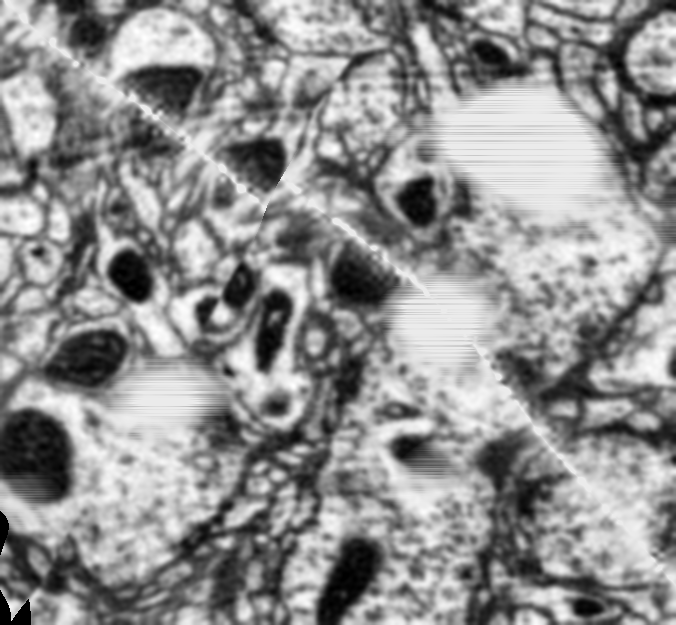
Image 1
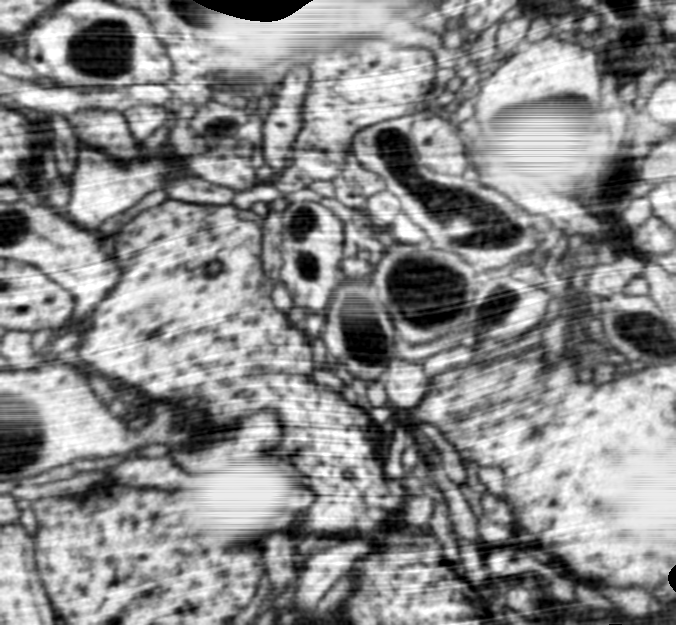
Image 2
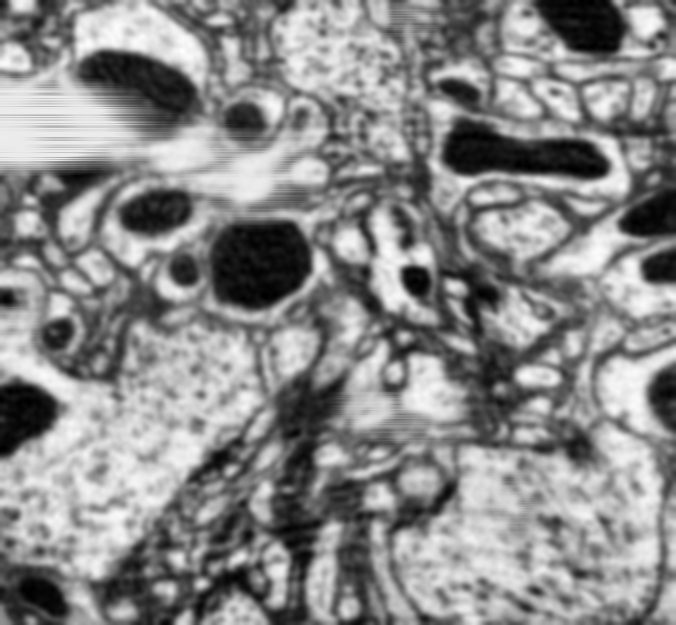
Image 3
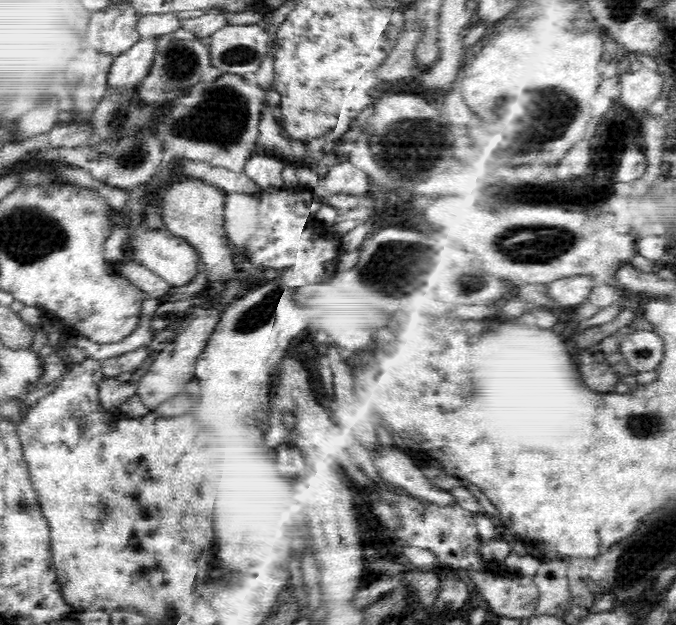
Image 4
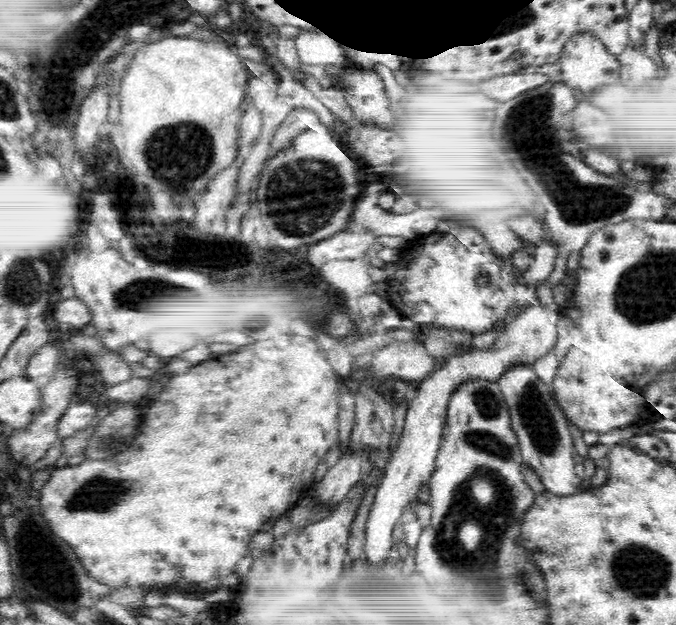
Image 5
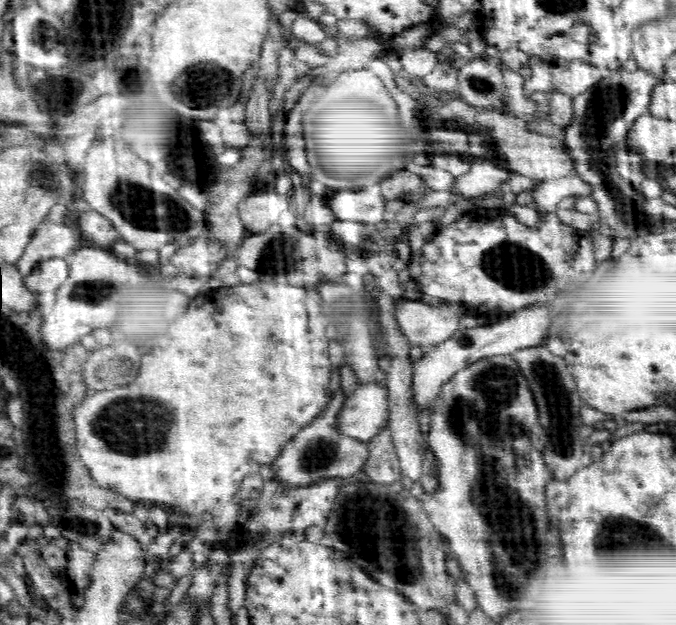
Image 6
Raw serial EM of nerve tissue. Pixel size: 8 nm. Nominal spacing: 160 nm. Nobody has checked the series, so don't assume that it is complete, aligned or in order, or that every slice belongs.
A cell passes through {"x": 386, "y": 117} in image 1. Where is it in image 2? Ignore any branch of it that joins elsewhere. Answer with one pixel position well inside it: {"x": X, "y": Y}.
{"x": 352, "y": 188}

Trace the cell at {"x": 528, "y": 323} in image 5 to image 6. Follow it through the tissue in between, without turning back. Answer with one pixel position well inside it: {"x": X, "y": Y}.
{"x": 518, "y": 332}

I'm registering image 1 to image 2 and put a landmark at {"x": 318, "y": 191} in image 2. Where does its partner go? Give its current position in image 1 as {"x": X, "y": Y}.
{"x": 401, "y": 127}

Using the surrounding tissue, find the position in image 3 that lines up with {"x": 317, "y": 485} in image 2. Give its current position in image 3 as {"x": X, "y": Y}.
{"x": 378, "y": 461}

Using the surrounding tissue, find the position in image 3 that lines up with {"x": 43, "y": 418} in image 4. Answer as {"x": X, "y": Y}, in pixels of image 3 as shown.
{"x": 632, "y": 442}

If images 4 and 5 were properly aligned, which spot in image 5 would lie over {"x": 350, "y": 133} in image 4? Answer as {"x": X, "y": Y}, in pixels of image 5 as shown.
{"x": 355, "y": 176}

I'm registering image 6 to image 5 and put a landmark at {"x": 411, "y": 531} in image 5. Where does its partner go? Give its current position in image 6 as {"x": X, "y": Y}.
{"x": 422, "y": 486}

